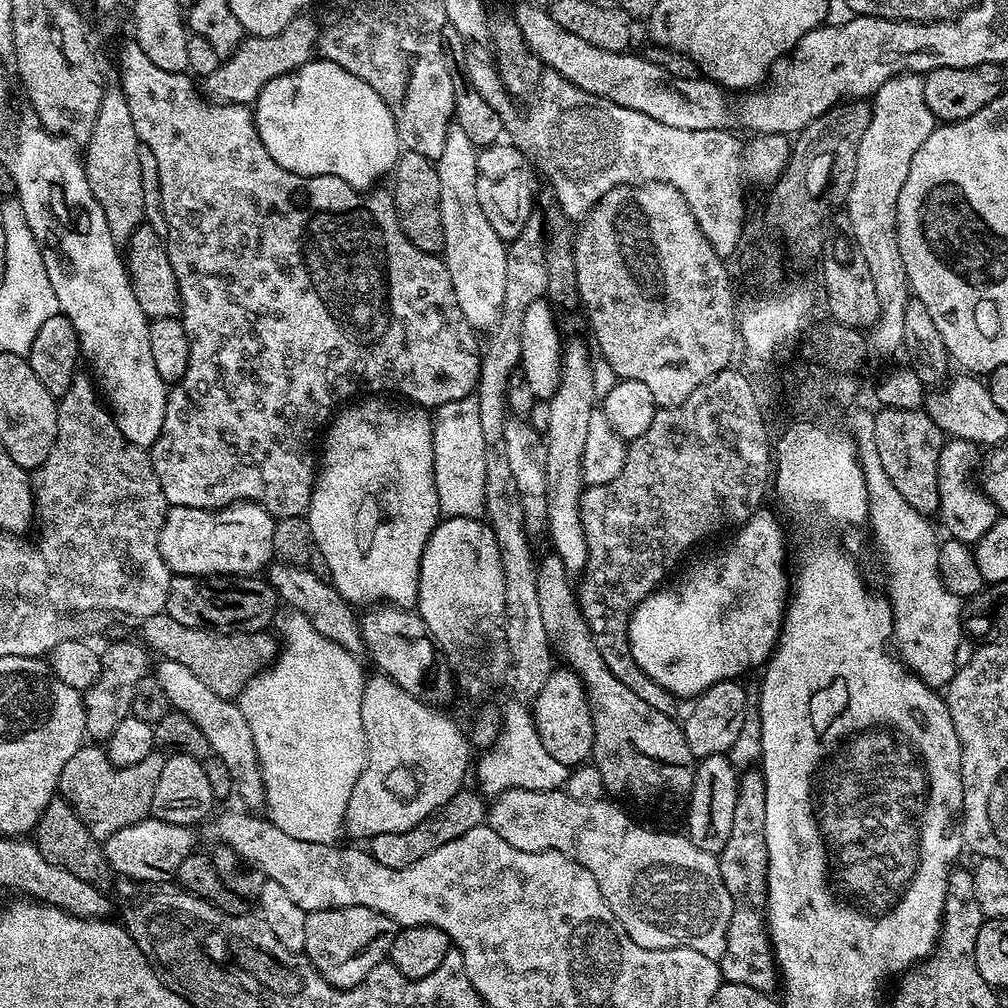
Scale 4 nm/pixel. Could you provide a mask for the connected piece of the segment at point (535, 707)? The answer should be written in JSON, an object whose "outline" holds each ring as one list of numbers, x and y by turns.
{"outline":[[567,666,553,667,546,684,539,690,530,704,533,726,537,730,542,746,555,761,564,763,569,769,587,761,594,746,594,718,590,714,590,702,586,698,584,683]]}

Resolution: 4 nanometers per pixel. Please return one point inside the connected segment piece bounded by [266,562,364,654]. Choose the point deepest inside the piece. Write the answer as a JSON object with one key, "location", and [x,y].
{"location":[318,601]}

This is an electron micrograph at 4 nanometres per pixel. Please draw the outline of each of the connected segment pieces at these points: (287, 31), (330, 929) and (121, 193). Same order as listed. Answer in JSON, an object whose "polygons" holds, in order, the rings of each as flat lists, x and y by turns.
{"polygons":[[[299,16,278,34,247,37,218,67,216,72,204,80,205,93,219,103,242,104,255,103,266,82,280,77,284,73,300,68,313,57,319,41,319,29,308,19]],[[346,906,307,913,306,942,303,953,308,961,334,988,358,986,374,970,388,960,388,951,396,937,398,926,386,914,366,906]],[[118,86,105,87,94,130,82,152,82,163,90,190,106,214,106,226,110,226,110,234,118,242,128,241,136,227,145,223,142,169,138,162,140,144,123,90]]]}

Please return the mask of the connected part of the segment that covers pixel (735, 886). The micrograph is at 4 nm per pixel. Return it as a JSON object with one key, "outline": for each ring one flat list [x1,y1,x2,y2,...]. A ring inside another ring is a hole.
{"outline":[[760,770,739,773,738,806,726,846,718,853,722,882,730,890,732,913,726,930,726,950,719,958,720,974,727,983,750,986,759,992,775,993,778,969,768,938,768,851,766,850,766,786]]}

